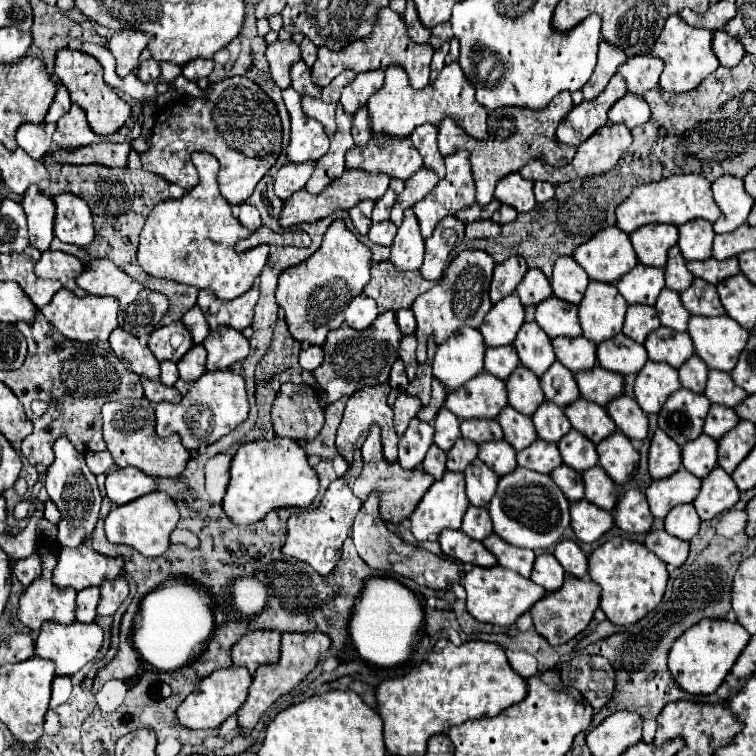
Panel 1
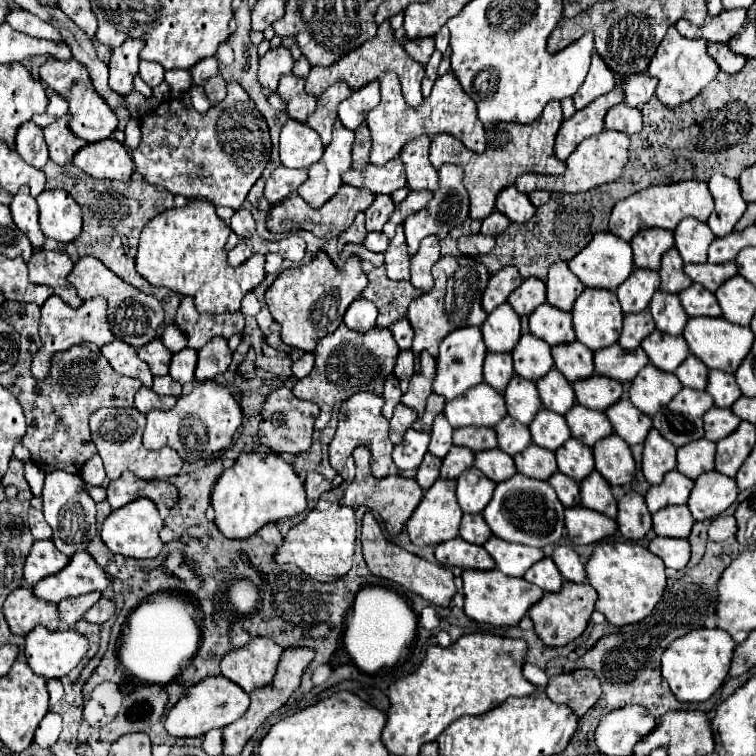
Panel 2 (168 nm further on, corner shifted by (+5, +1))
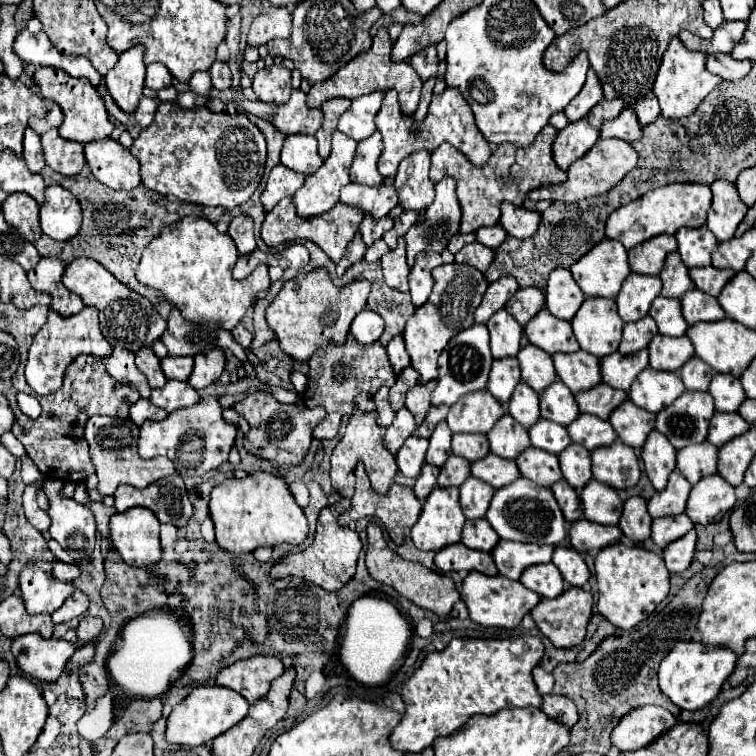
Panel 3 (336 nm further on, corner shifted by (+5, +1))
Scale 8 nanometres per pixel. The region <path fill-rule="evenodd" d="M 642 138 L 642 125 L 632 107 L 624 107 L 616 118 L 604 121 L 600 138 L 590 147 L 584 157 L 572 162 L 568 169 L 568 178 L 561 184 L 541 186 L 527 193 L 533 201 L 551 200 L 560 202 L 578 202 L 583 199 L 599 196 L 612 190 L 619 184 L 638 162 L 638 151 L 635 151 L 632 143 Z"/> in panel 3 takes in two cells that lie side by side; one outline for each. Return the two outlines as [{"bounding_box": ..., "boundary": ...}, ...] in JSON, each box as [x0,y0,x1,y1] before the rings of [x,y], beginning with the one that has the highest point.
[{"bounding_box":[600,107,642,143],"boundary":[[[624,107],[616,118],[604,121],[600,130],[600,138],[618,138],[629,143],[641,139],[642,125],[632,107]]]},{"bounding_box":[527,138,638,202],"boundary":[[[599,138],[584,157],[572,162],[568,169],[568,178],[561,184],[541,186],[527,193],[533,201],[551,200],[560,202],[578,202],[583,199],[599,196],[612,190],[619,184],[638,162],[638,151],[635,151],[632,143],[621,141],[618,138]]]}]

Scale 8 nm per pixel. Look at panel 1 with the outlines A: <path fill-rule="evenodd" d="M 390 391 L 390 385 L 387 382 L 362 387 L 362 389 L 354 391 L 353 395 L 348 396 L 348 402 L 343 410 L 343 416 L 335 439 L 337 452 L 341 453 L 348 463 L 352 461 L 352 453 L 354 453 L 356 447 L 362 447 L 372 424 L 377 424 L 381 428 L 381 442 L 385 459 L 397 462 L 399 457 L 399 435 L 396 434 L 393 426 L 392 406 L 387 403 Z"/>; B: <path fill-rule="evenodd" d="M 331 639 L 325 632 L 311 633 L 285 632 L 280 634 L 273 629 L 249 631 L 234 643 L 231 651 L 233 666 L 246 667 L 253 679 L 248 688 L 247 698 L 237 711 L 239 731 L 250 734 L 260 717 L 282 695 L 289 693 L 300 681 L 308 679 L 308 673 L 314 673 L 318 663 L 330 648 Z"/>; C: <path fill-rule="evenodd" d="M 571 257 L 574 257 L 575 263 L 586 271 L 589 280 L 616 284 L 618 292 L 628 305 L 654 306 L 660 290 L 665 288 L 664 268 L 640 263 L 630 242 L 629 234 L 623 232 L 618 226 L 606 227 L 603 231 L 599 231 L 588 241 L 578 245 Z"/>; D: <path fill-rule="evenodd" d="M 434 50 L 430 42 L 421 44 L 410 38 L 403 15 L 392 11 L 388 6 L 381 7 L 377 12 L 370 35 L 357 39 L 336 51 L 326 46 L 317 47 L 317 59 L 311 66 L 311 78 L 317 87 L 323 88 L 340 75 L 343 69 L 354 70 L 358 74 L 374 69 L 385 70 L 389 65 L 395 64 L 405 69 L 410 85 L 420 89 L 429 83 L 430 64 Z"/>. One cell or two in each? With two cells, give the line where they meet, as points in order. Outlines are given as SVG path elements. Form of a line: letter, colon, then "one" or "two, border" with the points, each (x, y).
A: one
B: two, border (281, 634), (278, 659), (275, 663), (262, 664), (254, 672), (253, 676)
C: two, border (639, 262), (626, 272), (614, 283)
D: one

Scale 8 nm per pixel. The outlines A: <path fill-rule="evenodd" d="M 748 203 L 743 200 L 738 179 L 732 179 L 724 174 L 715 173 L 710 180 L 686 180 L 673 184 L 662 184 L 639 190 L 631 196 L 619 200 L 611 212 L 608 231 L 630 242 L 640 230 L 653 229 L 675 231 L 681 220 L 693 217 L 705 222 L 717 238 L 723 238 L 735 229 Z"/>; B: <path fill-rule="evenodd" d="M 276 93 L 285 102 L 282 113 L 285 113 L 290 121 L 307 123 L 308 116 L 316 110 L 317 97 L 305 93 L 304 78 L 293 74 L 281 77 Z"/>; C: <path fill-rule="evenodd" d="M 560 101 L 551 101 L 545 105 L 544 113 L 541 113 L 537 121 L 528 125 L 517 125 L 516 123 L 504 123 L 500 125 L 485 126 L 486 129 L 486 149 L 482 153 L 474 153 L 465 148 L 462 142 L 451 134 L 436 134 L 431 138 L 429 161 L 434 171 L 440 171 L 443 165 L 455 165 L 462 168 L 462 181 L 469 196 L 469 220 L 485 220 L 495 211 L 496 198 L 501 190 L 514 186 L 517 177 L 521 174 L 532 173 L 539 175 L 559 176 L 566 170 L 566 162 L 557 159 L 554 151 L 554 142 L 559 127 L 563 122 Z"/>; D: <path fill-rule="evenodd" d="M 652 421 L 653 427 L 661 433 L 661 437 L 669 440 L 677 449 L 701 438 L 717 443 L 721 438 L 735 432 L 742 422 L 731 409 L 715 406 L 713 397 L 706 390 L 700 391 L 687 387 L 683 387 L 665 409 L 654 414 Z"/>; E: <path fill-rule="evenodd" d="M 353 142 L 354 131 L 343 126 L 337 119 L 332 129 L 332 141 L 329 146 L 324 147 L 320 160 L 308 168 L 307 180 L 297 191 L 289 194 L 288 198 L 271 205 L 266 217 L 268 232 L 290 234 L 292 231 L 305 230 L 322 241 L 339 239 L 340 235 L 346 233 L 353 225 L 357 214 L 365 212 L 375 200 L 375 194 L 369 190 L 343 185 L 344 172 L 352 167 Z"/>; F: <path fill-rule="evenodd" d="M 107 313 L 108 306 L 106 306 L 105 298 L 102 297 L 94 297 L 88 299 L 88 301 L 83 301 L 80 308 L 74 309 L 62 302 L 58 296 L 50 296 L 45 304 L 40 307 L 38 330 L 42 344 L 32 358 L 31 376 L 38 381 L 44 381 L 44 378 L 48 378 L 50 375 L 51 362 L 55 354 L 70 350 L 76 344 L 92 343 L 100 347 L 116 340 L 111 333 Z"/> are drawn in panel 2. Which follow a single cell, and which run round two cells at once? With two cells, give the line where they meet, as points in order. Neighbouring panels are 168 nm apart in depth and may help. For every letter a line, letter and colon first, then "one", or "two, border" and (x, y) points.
A: two, border (707, 183), (713, 201), (713, 209), (706, 222)
B: one
C: one
D: two, border (713, 404), (703, 415), (704, 437)
E: two, border (342, 184), (319, 208), (312, 208), (295, 191)
F: one

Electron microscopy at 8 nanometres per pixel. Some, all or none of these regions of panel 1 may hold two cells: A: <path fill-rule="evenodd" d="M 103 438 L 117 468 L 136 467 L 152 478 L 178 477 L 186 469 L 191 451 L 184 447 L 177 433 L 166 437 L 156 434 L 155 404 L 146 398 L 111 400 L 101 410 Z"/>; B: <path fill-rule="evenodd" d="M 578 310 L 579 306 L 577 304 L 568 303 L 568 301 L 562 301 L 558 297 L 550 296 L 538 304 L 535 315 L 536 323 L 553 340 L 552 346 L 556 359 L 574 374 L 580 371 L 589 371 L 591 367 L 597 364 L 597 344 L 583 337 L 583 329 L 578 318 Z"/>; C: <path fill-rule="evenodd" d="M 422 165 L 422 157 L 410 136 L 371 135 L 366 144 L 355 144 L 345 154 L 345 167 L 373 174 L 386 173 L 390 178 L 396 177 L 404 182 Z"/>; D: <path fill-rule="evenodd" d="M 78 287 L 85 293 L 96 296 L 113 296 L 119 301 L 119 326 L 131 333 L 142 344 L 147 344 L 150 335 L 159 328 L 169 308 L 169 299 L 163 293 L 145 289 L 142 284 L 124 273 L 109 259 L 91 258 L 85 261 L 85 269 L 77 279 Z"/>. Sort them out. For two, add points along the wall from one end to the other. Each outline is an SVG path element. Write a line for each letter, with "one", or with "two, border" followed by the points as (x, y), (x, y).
A: one
B: two, border (582, 336), (558, 335), (553, 340)
C: one
D: one

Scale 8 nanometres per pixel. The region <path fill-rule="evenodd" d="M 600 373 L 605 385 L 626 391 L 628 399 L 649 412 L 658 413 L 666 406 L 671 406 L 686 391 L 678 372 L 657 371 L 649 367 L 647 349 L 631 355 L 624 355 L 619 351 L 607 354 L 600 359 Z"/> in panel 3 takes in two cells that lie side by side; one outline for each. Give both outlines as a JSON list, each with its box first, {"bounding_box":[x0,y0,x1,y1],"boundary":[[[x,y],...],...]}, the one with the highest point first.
[{"bounding_box":[600,349,649,391],"boundary":[[[647,349],[631,355],[615,351],[600,359],[600,373],[605,385],[623,391],[630,390],[633,381],[644,368],[649,367]]]},{"bounding_box":[627,367,686,413],"boundary":[[[648,367],[637,375],[627,393],[628,399],[639,408],[658,413],[671,406],[683,391],[686,388],[678,372],[657,371]]]}]

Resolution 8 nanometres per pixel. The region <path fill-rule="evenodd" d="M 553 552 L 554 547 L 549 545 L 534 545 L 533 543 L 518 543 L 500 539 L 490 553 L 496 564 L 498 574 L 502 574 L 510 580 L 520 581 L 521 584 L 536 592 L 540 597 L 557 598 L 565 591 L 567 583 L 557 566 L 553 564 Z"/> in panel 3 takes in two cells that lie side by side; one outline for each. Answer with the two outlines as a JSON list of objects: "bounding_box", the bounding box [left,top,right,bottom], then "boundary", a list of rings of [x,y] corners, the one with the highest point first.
[{"bounding_box":[490,539,554,581],"boundary":[[[500,539],[490,553],[498,574],[510,580],[519,581],[519,577],[529,566],[552,561],[553,552],[554,547],[549,545],[534,545]]]},{"bounding_box":[519,561,567,598],"boundary":[[[553,561],[529,566],[521,574],[519,581],[543,598],[557,598],[567,587],[565,579]]]}]

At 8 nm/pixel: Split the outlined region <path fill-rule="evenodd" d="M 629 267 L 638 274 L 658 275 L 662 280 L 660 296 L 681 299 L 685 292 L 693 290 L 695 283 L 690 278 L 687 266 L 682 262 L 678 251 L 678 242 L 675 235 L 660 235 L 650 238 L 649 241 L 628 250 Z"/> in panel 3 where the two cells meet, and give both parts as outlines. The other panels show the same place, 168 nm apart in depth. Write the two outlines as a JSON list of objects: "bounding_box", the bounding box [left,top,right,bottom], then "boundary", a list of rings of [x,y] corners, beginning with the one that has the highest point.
[{"bounding_box":[628,235,678,275],"boundary":[[[660,235],[628,250],[629,267],[638,274],[659,275],[669,253],[678,251],[675,235]]]},{"bounding_box":[658,251,695,299],"boundary":[[[674,251],[666,256],[665,263],[658,276],[662,280],[660,296],[666,298],[681,299],[685,292],[695,288],[695,283],[691,280],[679,251]]]}]

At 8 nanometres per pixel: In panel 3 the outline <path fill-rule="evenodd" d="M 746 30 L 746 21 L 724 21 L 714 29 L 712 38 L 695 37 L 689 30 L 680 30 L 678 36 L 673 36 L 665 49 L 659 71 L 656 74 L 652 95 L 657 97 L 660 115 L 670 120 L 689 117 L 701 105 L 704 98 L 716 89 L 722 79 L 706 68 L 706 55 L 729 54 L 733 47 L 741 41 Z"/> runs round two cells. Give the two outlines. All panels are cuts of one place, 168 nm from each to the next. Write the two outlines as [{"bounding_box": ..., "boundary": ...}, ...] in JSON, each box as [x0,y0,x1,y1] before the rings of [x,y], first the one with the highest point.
[{"bounding_box":[679,21,746,55],"boundary":[[[724,21],[714,29],[712,38],[703,39],[695,37],[689,30],[680,30],[679,40],[689,50],[700,51],[706,55],[729,54],[733,47],[741,41],[746,30],[746,21]]]},{"bounding_box":[652,36,722,120],"boundary":[[[673,36],[665,49],[659,71],[656,74],[652,95],[657,97],[660,115],[670,120],[689,117],[701,105],[704,98],[716,89],[722,79],[706,68],[706,54],[689,50],[678,36]]]}]

